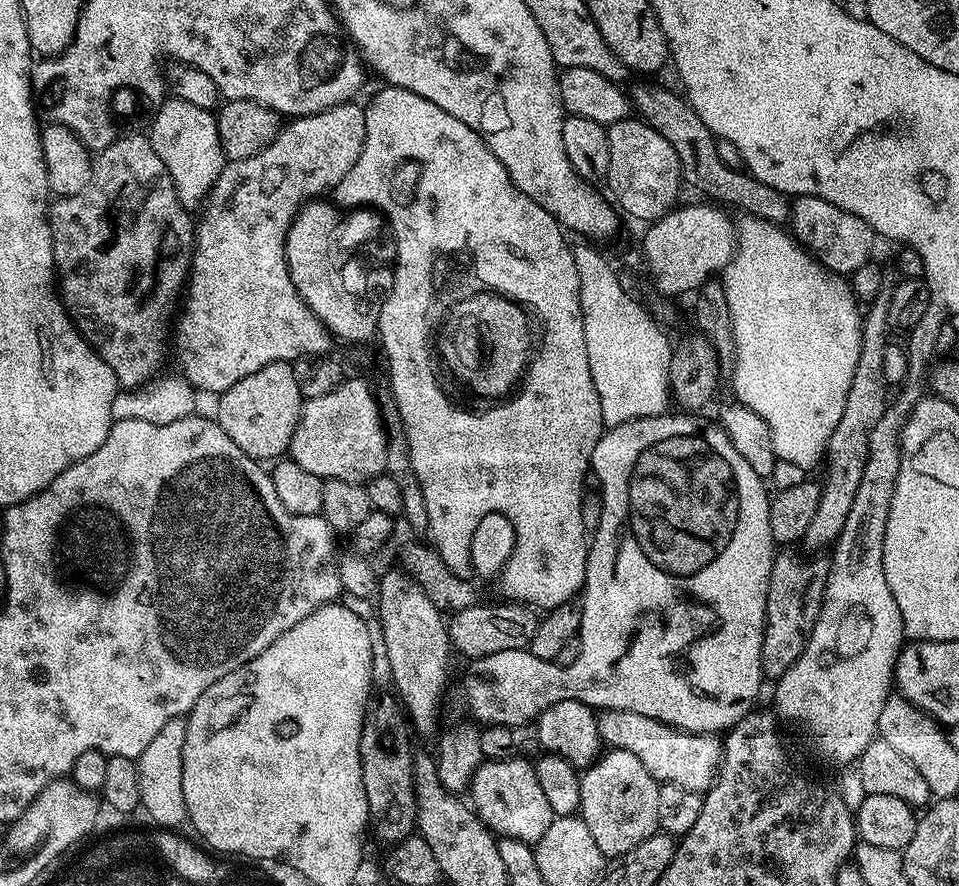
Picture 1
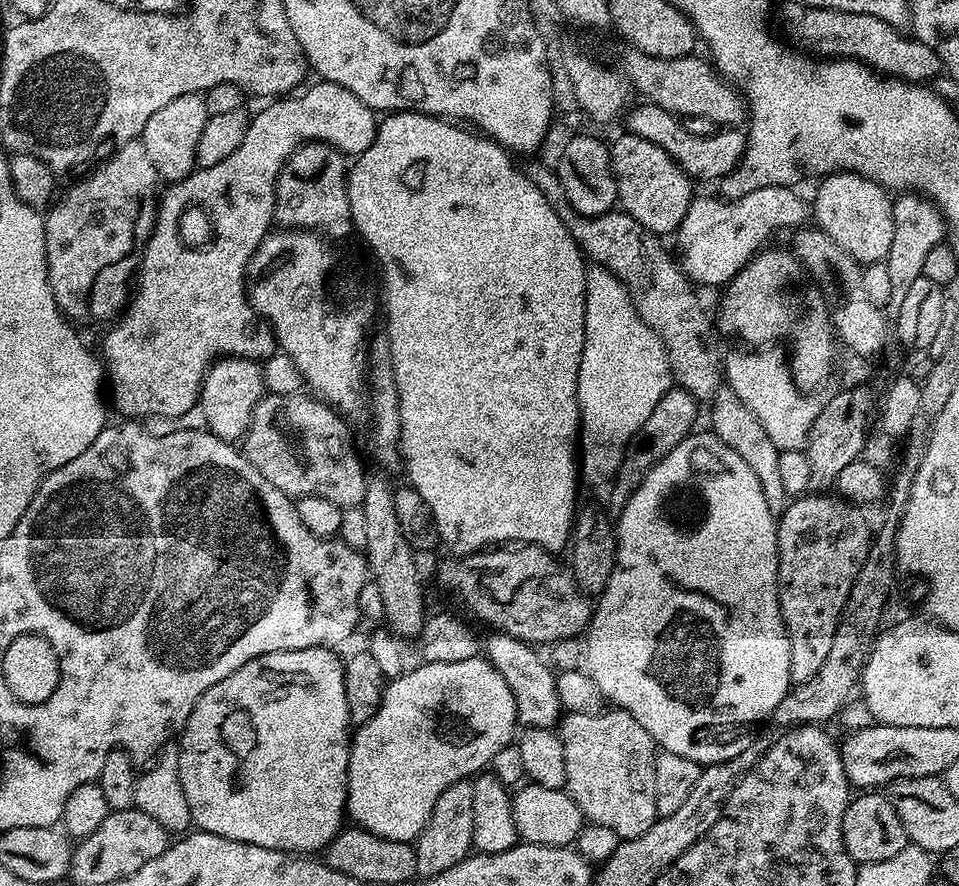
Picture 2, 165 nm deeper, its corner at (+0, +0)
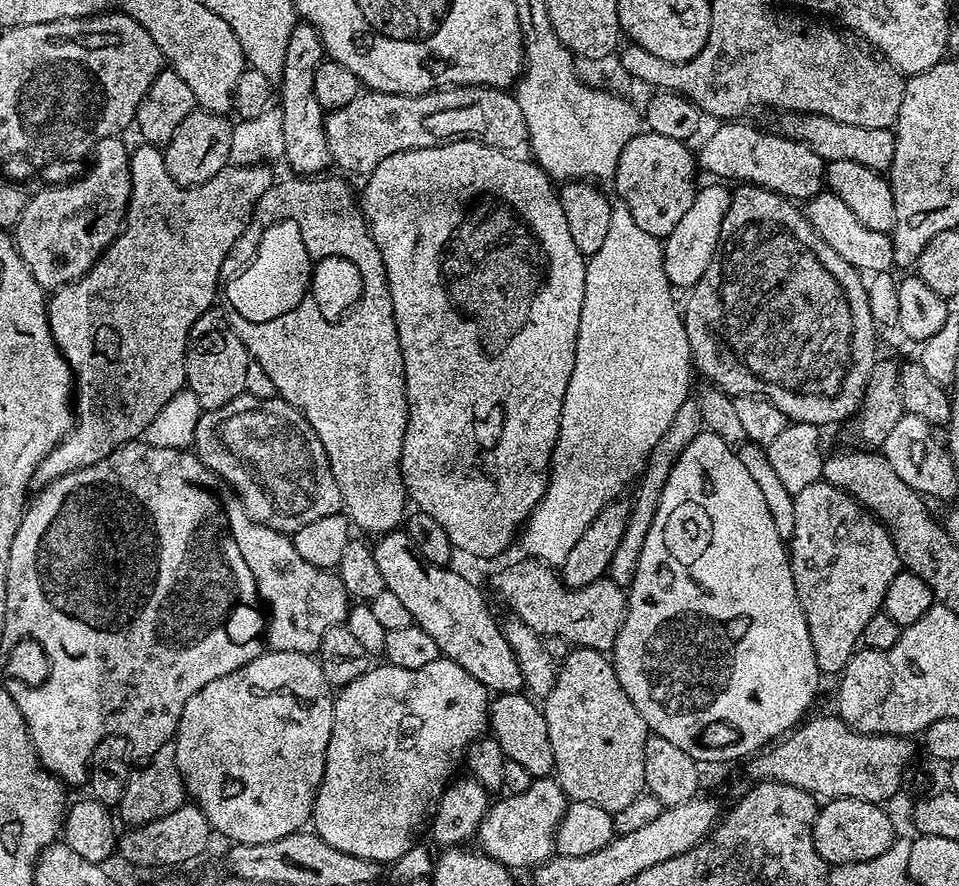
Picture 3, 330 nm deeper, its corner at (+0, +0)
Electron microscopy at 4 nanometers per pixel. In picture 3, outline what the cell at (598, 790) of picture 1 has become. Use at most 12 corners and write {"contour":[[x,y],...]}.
{"contour":[[605,653],[559,665],[542,707],[569,801],[645,791],[642,714]]}

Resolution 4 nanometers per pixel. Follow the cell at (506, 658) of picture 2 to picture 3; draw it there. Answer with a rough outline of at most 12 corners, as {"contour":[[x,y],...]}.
{"contour":[[408,533],[371,545],[386,591],[489,693],[522,670],[484,596],[417,554]]}

